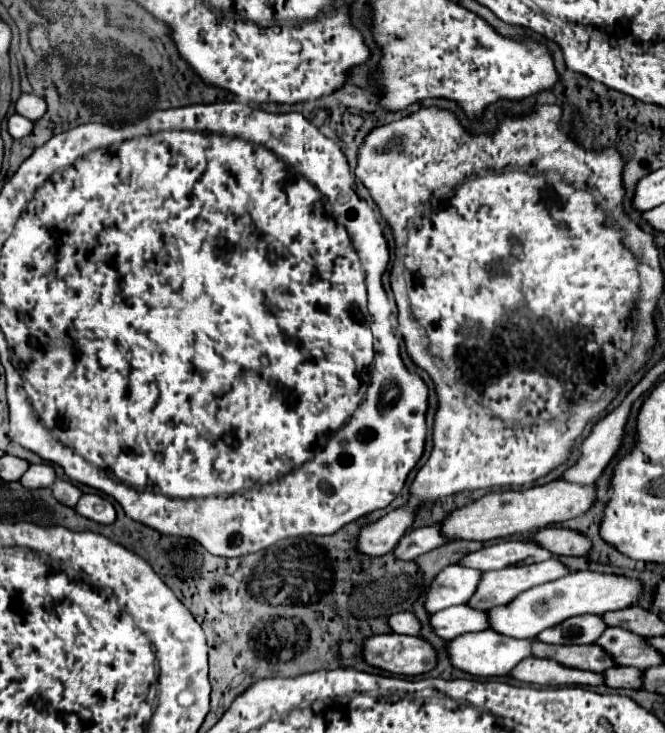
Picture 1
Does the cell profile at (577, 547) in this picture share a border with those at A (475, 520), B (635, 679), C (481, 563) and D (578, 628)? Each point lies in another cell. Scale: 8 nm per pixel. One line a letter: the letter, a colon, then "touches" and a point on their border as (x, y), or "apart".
A: touches (543, 527)
B: apart
C: touches (541, 545)
D: apart

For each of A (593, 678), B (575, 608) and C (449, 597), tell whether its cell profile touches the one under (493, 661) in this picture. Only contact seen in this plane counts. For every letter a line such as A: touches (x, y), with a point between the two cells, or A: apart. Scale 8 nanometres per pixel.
A: touches (519, 663)
B: touches (511, 635)
C: apart

